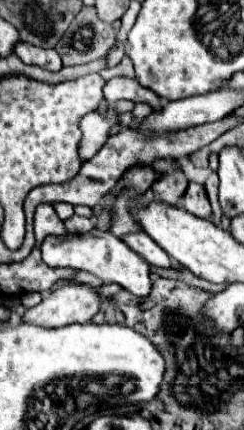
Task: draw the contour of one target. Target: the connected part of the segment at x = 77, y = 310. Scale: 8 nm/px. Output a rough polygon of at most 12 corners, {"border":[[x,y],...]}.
{"border":[[66,283],[20,321],[50,329],[88,323],[100,295]]}

